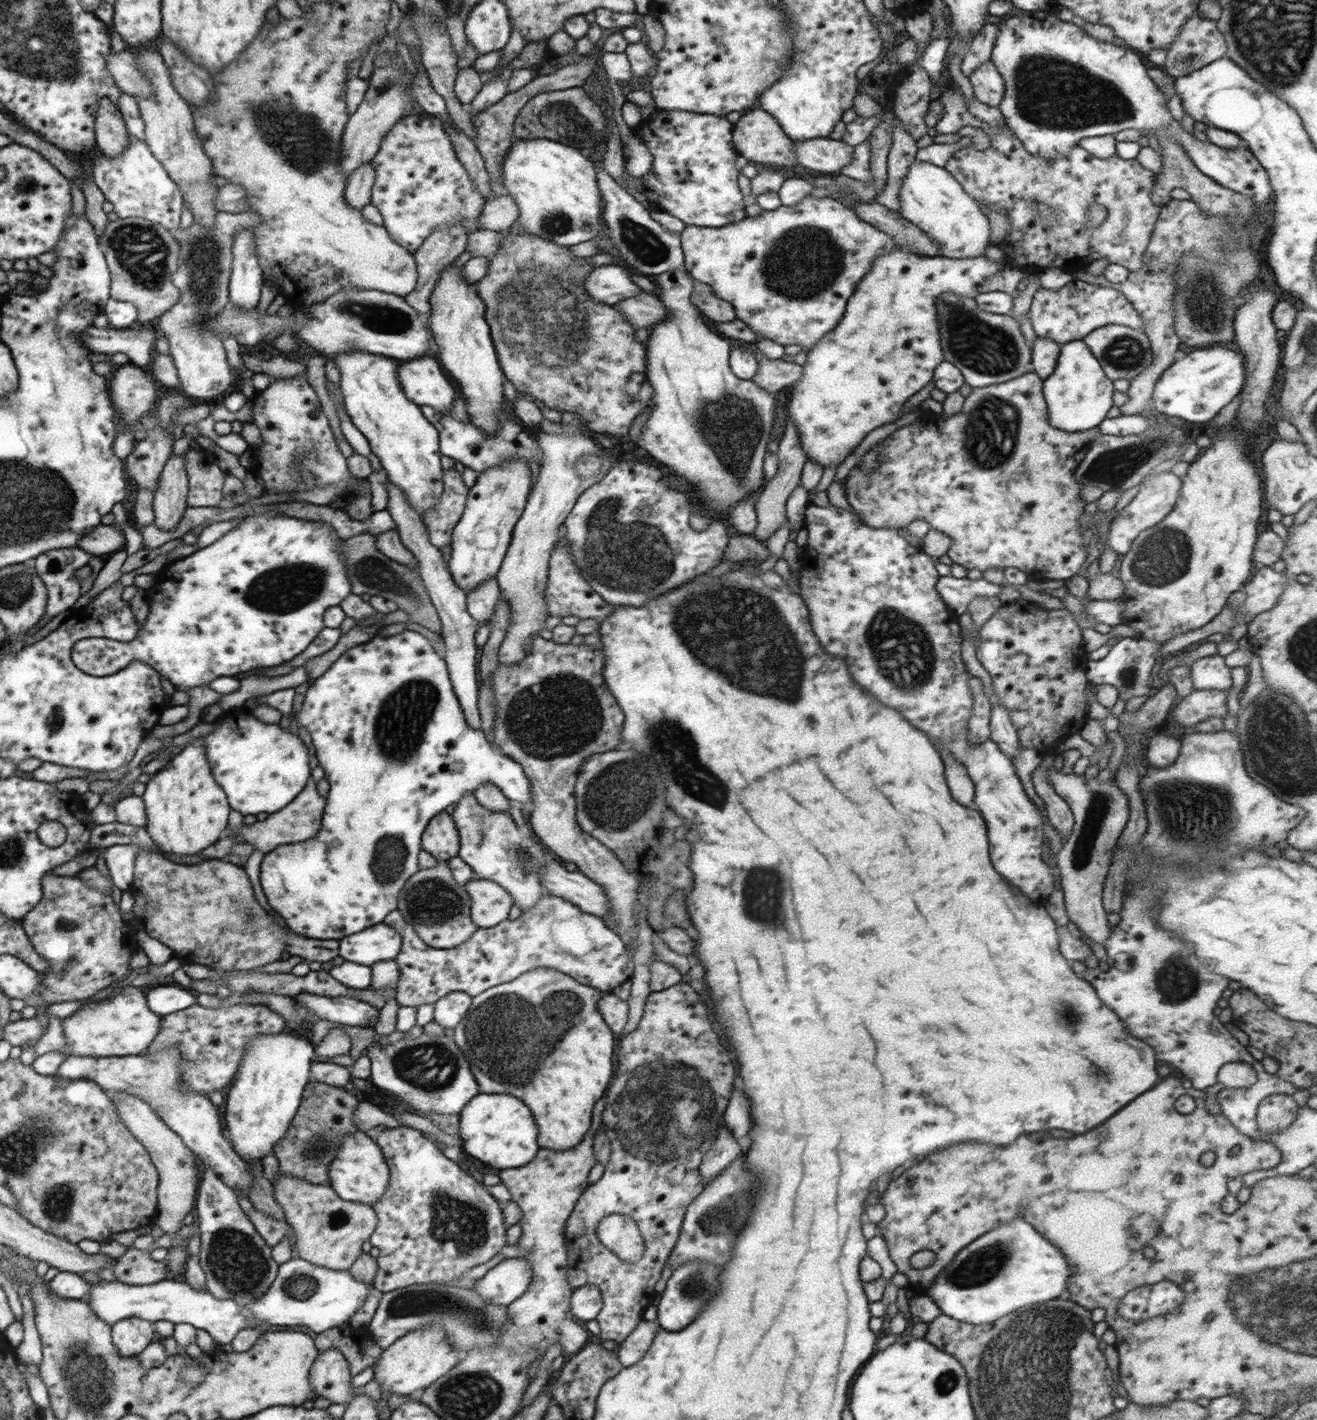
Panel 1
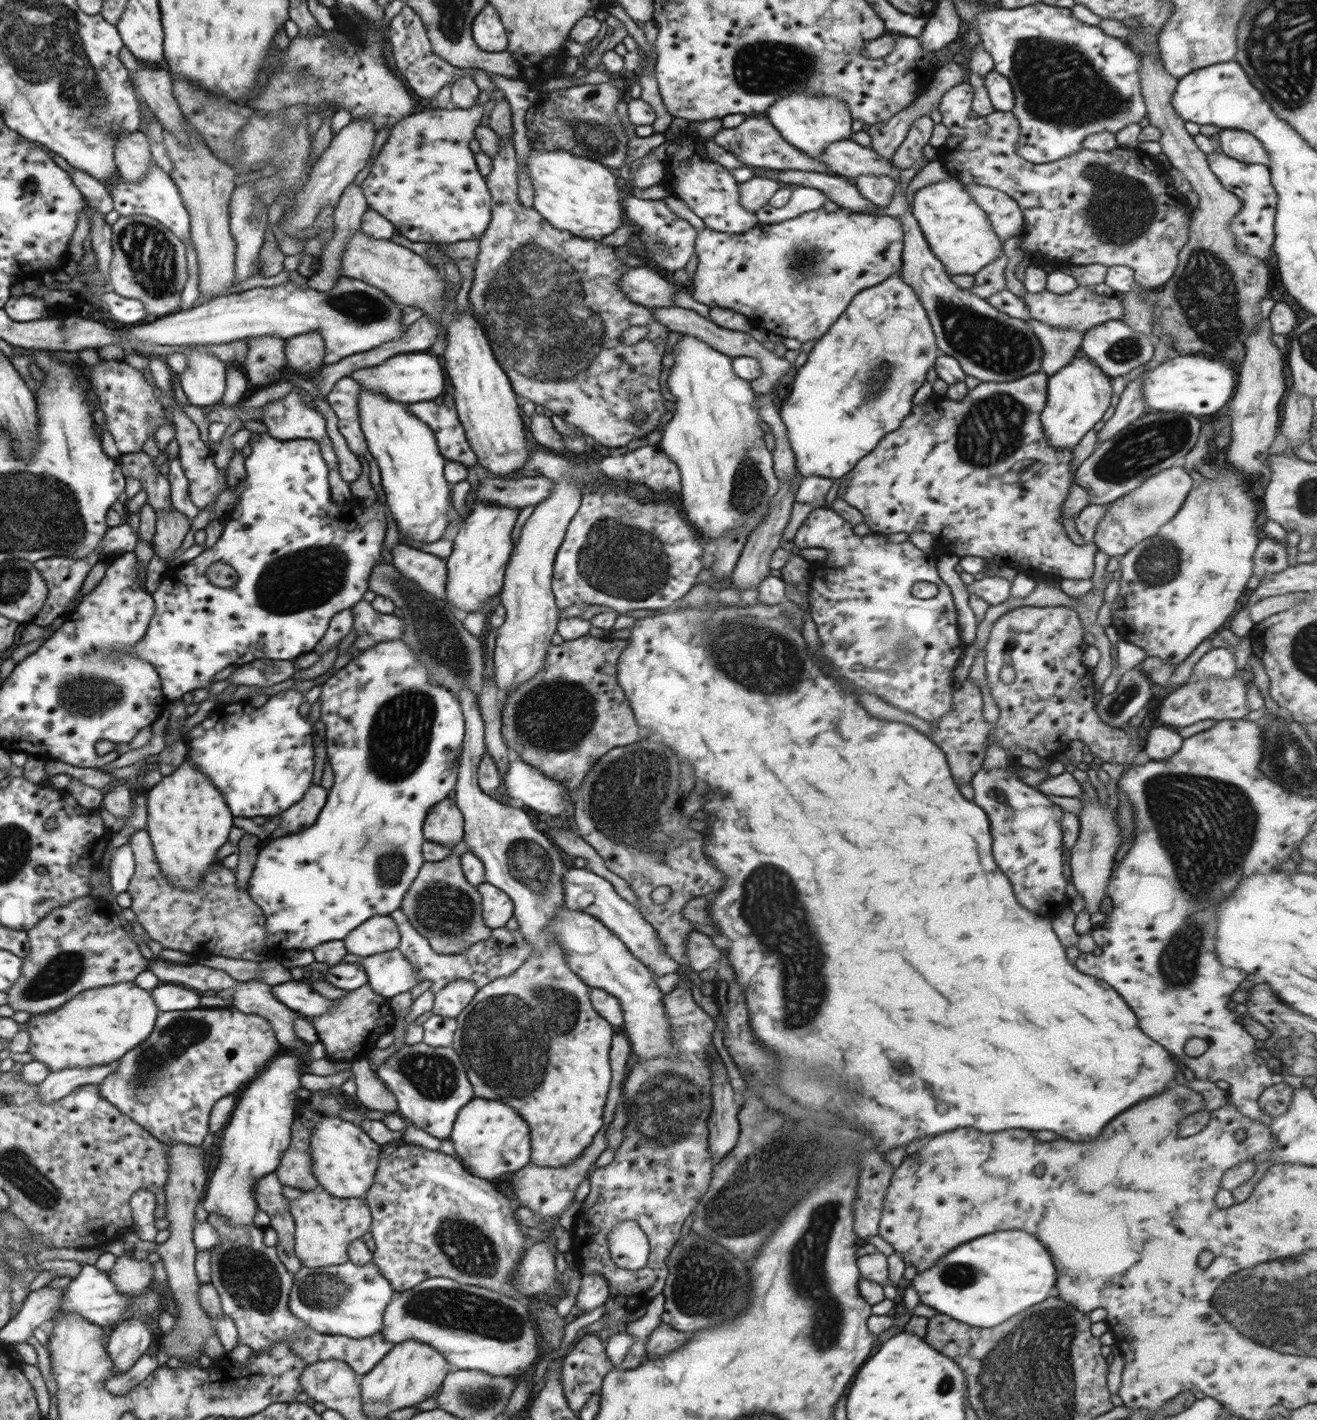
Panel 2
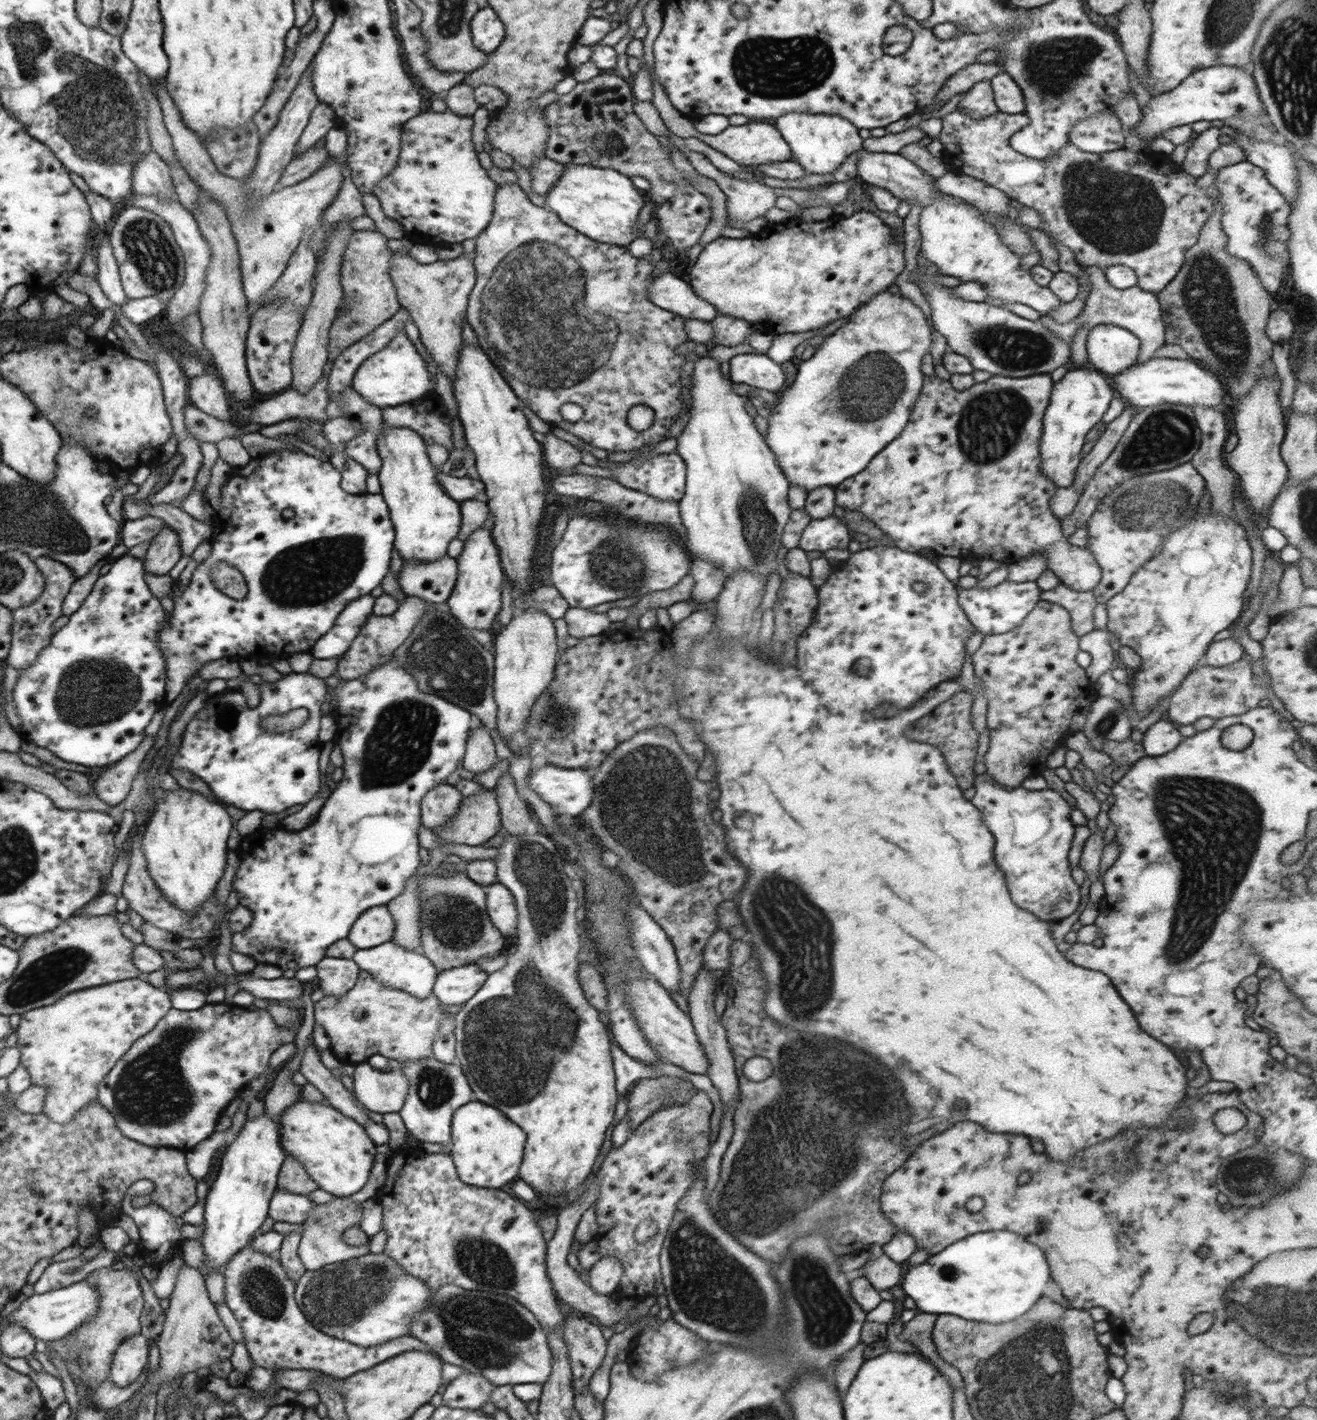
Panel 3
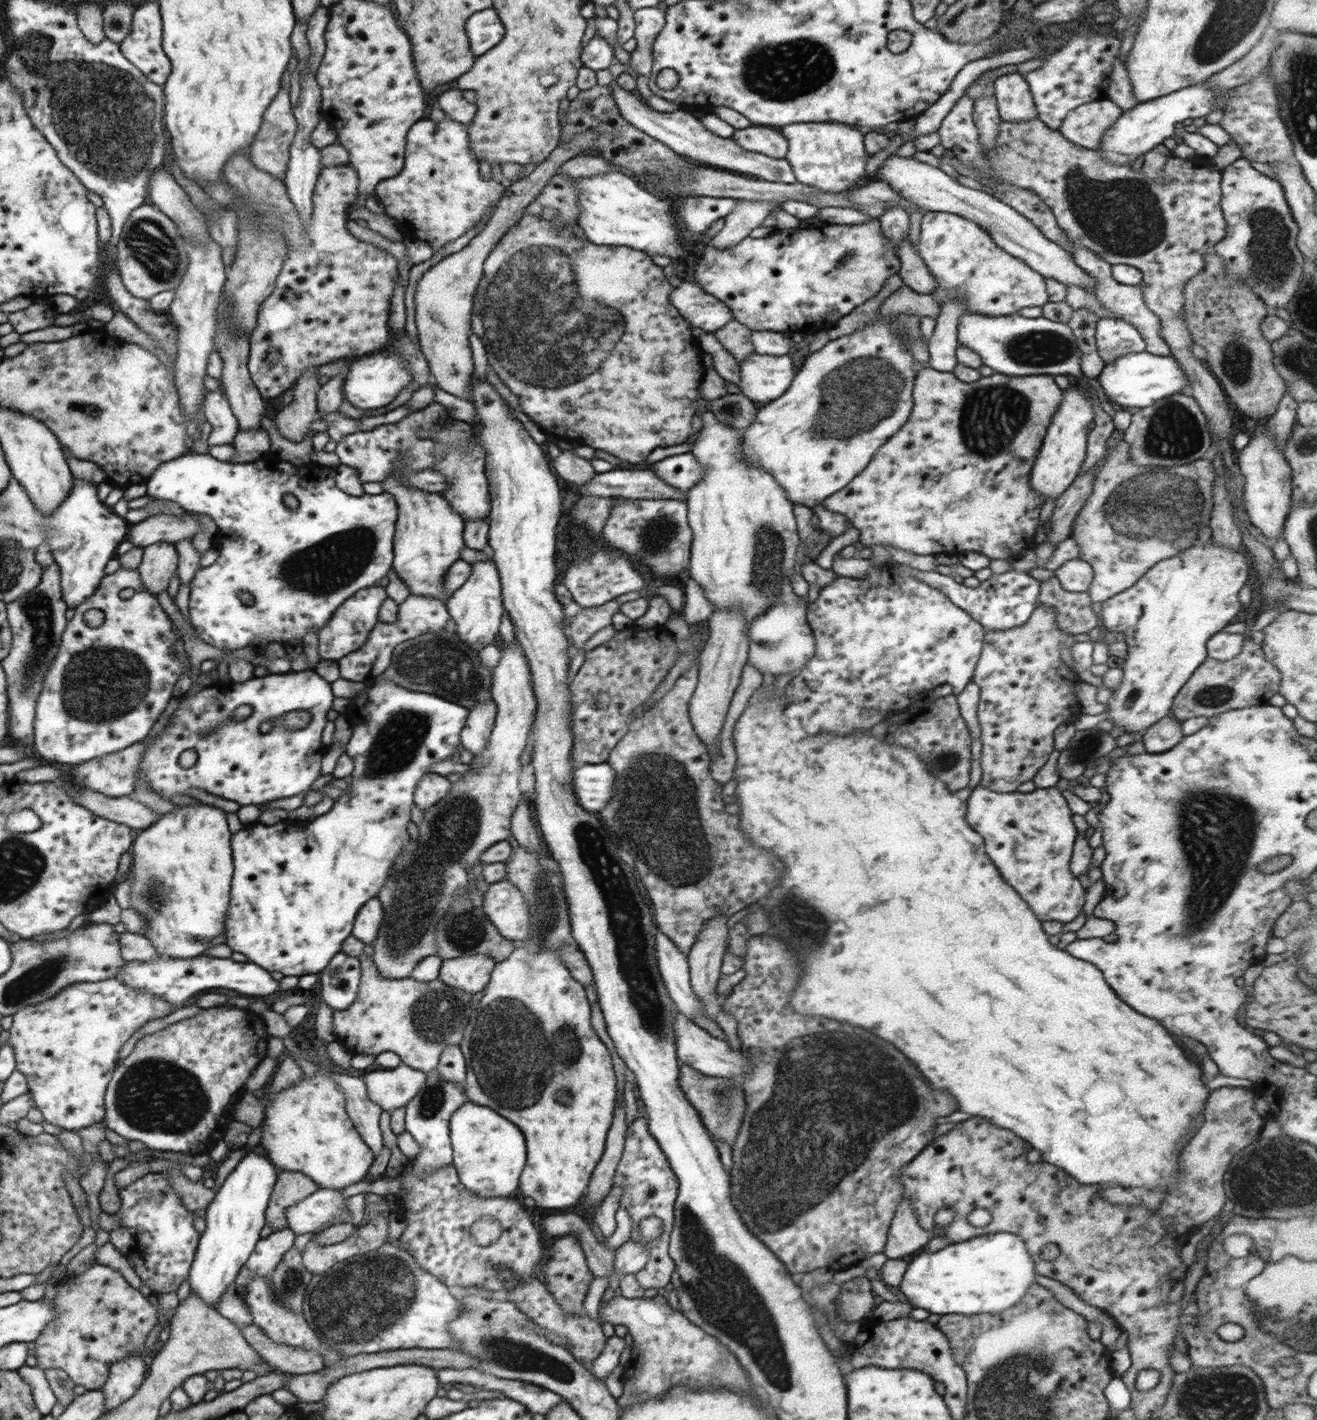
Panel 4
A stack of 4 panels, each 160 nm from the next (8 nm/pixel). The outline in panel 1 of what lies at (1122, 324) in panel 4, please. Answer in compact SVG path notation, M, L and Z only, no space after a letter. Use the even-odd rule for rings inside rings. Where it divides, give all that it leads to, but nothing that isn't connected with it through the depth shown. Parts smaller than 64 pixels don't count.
M1108 324L1087 334L1083 341L1088 345L1096 360L1100 361L1106 376L1113 381L1120 380L1120 378L1126 378L1126 380L1136 378L1153 361L1151 342L1144 330L1130 328L1122 324Z

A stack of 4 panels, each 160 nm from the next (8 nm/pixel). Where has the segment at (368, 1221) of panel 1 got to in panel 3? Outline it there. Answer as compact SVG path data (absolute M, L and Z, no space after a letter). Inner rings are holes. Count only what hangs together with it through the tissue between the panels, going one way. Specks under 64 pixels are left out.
M336 1197L323 1204L315 1204L313 1211L302 1222L304 1231L298 1248L298 1257L307 1271L315 1271L326 1265L344 1262L370 1253L371 1237L361 1247L352 1247L343 1241L343 1234L352 1227L359 1227L363 1215L363 1203L354 1202L350 1197Z

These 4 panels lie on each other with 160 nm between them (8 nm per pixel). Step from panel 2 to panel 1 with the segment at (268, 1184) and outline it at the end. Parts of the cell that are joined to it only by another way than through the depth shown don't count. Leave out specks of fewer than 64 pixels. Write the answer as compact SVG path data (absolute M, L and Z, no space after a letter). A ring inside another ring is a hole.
M174 1045L149 1055L109 1056L94 1058L89 1056L72 1055L66 1057L59 1066L56 1077L62 1081L88 1079L96 1081L105 1090L127 1090L140 1093L150 1107L160 1111L159 1118L176 1132L182 1143L192 1150L194 1155L220 1177L236 1194L245 1193L248 1198L252 1190L254 1175L248 1163L234 1152L230 1141L223 1136L224 1123L222 1111L214 1105L207 1096L189 1091L181 1079L181 1054Z

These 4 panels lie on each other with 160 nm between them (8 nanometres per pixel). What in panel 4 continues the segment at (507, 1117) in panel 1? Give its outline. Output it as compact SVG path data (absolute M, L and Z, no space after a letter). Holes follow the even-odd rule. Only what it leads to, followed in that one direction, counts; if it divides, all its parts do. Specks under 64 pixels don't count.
M469 1100L452 1114L449 1130L453 1165L462 1186L484 1198L509 1197L518 1190L526 1164L526 1142L510 1120Z

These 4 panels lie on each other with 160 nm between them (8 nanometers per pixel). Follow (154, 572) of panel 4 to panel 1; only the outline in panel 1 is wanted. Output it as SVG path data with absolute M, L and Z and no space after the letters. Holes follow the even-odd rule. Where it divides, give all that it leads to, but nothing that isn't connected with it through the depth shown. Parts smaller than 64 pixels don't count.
M185 454L171 455L163 466L155 495L153 509L156 530L163 534L173 534L187 507L189 478Z

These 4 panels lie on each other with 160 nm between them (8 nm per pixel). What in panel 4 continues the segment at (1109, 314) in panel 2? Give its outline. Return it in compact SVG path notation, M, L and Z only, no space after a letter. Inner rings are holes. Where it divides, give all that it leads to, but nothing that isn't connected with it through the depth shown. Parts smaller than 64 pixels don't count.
M924 212L920 241L917 250L929 271L936 277L938 287L931 296L939 303L950 300L963 300L968 313L980 313L988 316L1008 316L1018 313L1021 308L1042 307L1049 302L1045 277L1032 270L1023 260L1008 254L1000 248L994 239L978 224L948 212Z

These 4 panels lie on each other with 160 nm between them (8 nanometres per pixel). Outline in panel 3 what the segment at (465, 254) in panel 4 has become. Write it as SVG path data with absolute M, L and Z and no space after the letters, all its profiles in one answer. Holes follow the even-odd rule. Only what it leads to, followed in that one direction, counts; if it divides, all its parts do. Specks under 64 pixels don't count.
M396 251L390 261L389 273L394 280L397 299L409 311L414 324L419 328L420 340L430 352L436 365L454 380L459 363L462 343L462 319L467 316L470 294L476 286L476 271L473 263L475 251L469 256L420 264L404 251Z

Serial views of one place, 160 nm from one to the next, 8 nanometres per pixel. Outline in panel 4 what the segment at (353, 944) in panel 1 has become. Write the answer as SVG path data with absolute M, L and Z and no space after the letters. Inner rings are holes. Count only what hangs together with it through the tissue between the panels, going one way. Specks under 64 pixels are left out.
M379 897L368 899L356 915L351 935L366 945L372 944L378 936L383 918L383 906Z

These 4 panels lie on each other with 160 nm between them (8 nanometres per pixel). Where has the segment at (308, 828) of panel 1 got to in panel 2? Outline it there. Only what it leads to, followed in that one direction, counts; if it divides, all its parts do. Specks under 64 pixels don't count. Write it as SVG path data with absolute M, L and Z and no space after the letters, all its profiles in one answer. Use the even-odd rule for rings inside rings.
M312 781L304 796L296 804L288 808L288 810L279 814L279 828L281 830L277 828L275 835L287 836L298 834L309 826L312 826L322 808L324 808L327 794L328 790L322 785L314 784Z

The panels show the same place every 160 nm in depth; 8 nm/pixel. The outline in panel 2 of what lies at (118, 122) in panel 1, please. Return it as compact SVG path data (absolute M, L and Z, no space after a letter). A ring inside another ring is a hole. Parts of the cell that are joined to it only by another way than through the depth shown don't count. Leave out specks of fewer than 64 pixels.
M142 130L115 136L114 161L125 181L138 184L152 166L156 166L150 143Z

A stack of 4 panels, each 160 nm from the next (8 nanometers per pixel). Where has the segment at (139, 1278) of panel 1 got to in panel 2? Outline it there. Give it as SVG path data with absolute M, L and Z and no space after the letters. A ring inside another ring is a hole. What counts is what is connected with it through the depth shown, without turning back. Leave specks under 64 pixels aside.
M126 1247L122 1256L118 1256L114 1266L107 1273L121 1293L136 1299L146 1286L154 1280L154 1267L147 1260L136 1260L132 1251Z

